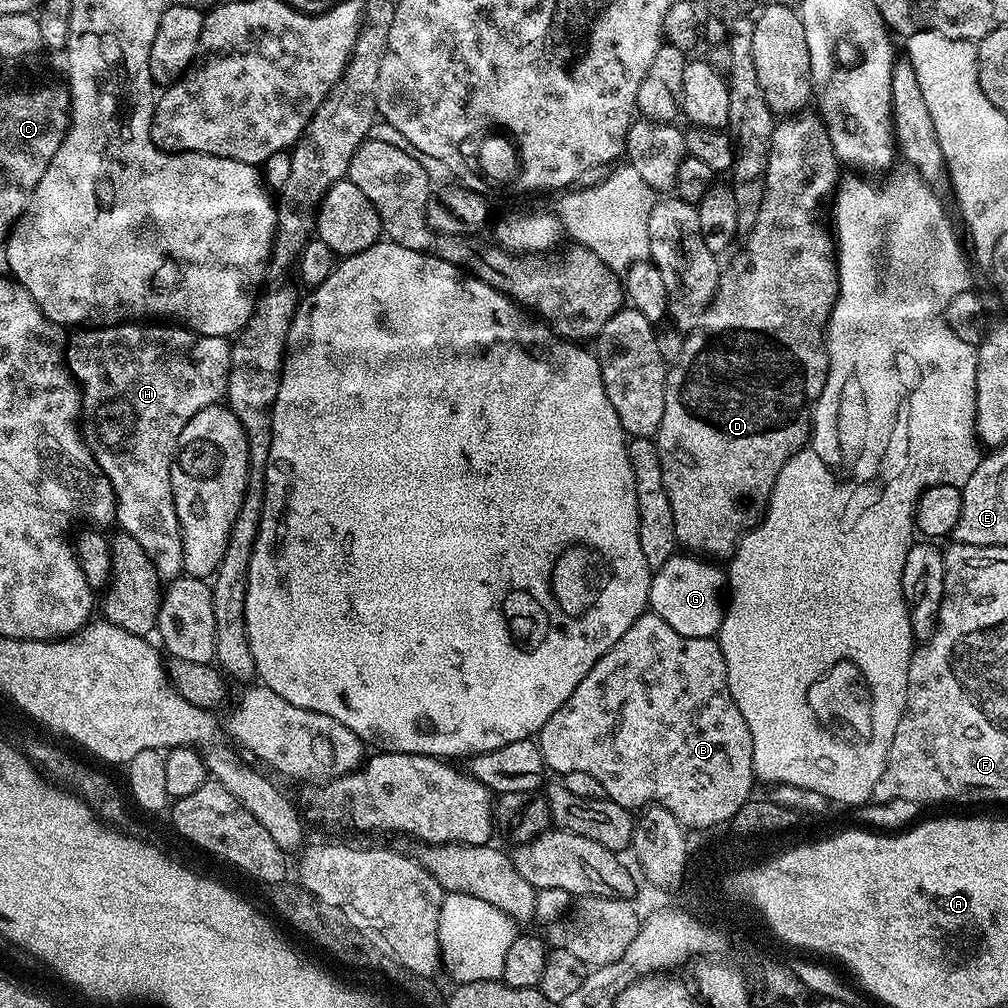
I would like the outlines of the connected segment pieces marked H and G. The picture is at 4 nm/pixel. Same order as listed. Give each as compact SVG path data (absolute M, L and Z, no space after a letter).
M125 322L123 324L109 324L107 326L92 326L87 330L80 330L66 348L66 367L71 379L78 385L80 402L82 405L82 431L88 442L88 449L92 451L92 459L96 461L101 476L108 479L108 485L116 496L115 523L120 523L119 531L123 535L134 538L138 546L146 552L156 567L156 573L165 581L171 582L184 572L184 547L180 537L180 523L175 506L172 505L172 466L176 454L176 443L190 418L198 414L198 410L206 410L211 404L220 404L225 399L228 390L228 375L230 374L230 358L232 344L222 336L207 336L192 332L183 326L165 326L160 322Z
M677 554L671 556L663 566L655 569L652 575L651 589L648 592L649 607L656 616L662 618L668 626L676 630L678 634L682 634L683 637L711 639L719 633L724 617L722 595L725 586L726 574L719 565L690 554Z

